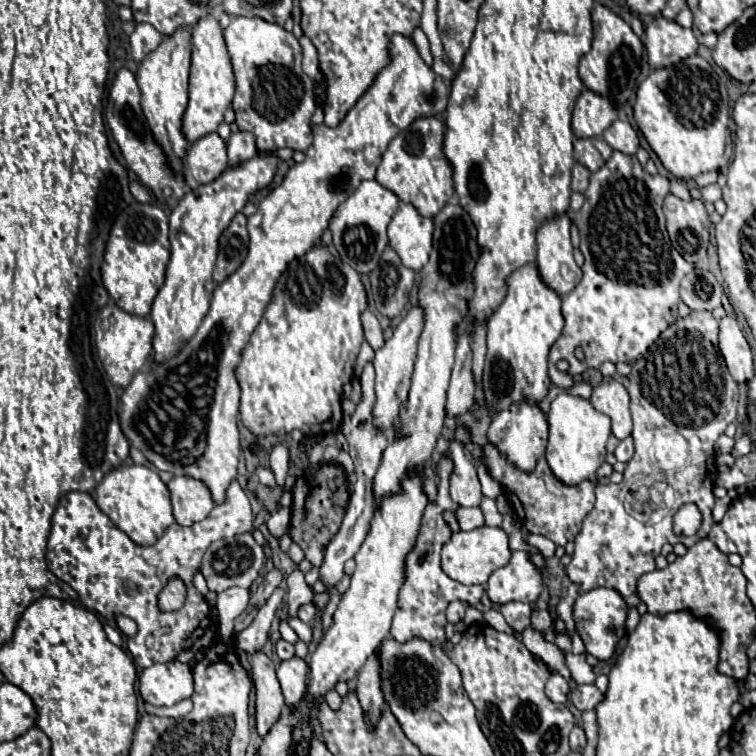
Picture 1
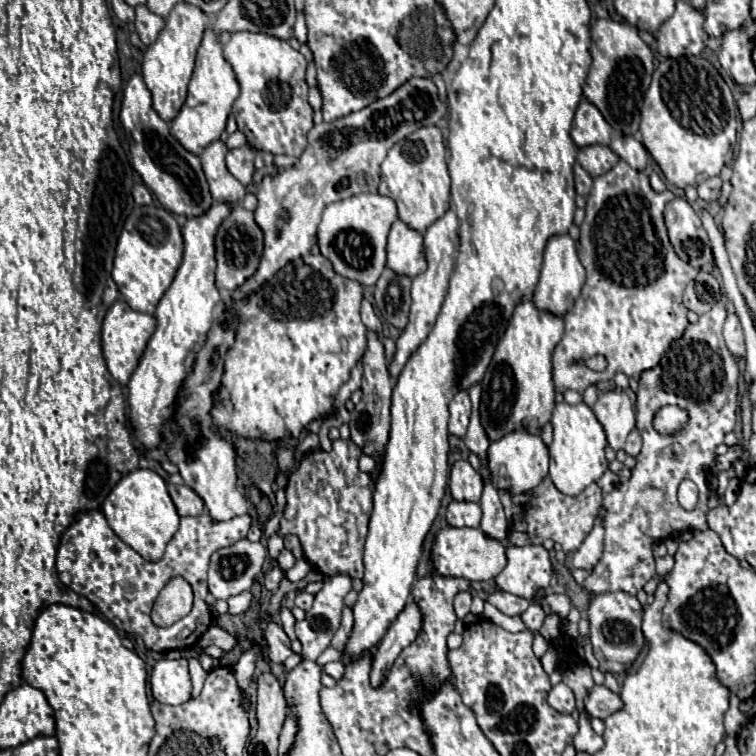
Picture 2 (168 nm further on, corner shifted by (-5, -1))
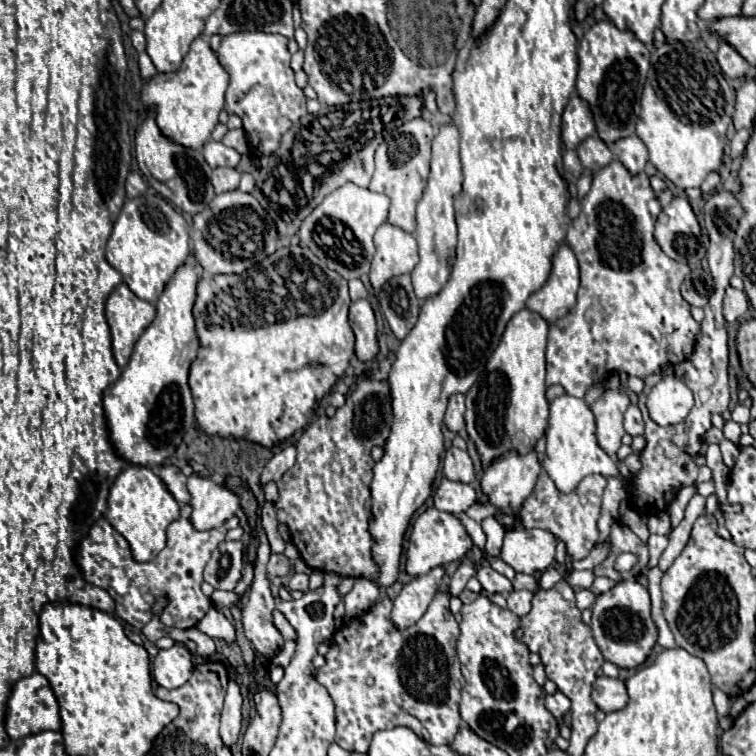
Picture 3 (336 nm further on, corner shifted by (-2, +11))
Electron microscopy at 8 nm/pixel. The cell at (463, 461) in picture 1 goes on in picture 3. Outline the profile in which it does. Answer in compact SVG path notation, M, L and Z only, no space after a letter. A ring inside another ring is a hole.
M451 446L443 458L443 476L447 476L449 480L455 480L455 482L471 484L475 478L475 470L473 470L473 462L471 462L469 454L465 450Z

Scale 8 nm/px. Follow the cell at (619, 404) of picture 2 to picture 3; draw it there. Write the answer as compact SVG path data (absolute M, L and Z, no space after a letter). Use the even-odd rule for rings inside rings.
M607 390L593 406L595 422L597 422L597 442L603 452L609 456L615 456L621 438L625 434L623 430L623 414L629 406L629 398L621 394L619 390Z

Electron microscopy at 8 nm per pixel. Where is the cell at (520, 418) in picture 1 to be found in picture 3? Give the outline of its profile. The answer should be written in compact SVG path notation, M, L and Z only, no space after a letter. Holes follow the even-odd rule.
M509 452L507 456L495 460L491 464L491 468L485 470L483 478L481 478L481 492L487 496L489 504L493 504L499 512L495 514L495 518L499 514L507 514L507 516L513 516L517 518L515 522L519 522L519 510L525 502L525 498L533 492L535 488L535 482L537 482L537 476L541 472L541 464L537 462L537 456L535 452L529 452L525 456L517 454L517 452Z

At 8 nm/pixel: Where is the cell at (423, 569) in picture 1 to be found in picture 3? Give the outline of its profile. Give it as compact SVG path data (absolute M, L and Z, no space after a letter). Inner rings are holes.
M437 592L427 612L409 628L397 630L391 620L383 618L383 600L377 602L363 616L349 618L335 630L329 652L325 654L325 666L317 668L315 680L327 688L337 716L335 742L345 750L367 752L375 732L395 726L411 728L427 744L449 744L461 728L461 688L465 684L455 642L459 638L459 624L449 610L449 596Z

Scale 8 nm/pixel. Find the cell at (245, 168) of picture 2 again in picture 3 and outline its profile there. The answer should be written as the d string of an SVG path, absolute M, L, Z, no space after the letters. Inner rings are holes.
M209 140L205 146L203 146L203 156L207 160L207 164L211 168L217 168L217 166L231 166L235 168L237 162L241 160L241 154L235 152L233 148L221 144L221 142L215 142L215 140Z

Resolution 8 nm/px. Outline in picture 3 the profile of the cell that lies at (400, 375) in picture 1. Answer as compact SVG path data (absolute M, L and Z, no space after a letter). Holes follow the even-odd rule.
M453 122L443 124L439 132L433 138L431 146L431 174L427 180L427 186L423 190L423 196L417 204L417 230L415 238L419 244L419 256L421 262L411 272L413 288L419 300L423 302L427 296L435 296L439 288L447 282L449 276L449 256L453 256L455 242L457 242L457 228L455 228L455 216L453 216L453 198L459 194L463 182L461 174L461 162L459 162L459 132Z

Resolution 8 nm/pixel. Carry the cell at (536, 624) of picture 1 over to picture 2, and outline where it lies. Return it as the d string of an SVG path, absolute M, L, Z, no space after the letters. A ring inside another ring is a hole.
M530 604L530 608L522 614L522 620L524 620L526 628L532 630L532 632L538 632L542 628L544 618L546 618L546 614L544 614L544 610L542 610L540 604Z

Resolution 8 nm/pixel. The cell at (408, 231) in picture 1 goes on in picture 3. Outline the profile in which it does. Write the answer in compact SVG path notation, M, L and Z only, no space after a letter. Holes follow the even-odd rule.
M381 224L375 232L375 256L371 260L369 280L379 296L381 288L395 276L411 274L419 262L415 238L397 226Z

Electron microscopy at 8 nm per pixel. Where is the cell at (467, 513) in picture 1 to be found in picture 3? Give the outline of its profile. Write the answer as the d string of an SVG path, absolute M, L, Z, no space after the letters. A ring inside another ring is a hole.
M441 478L433 494L433 506L449 514L459 514L465 512L471 504L475 504L475 498L475 490L469 484Z

